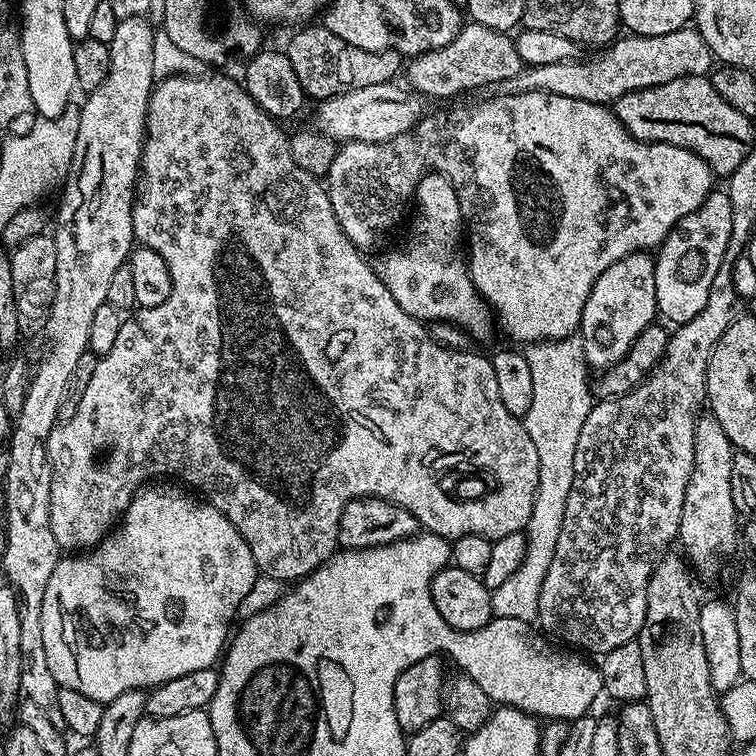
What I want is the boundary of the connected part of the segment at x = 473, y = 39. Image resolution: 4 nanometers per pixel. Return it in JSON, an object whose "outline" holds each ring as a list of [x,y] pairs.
{"outline":[[[468,22],[461,27],[450,46],[411,57],[406,64],[406,84],[413,93],[421,97],[437,96],[444,100],[447,96],[472,92],[475,88],[488,88],[491,84],[503,86],[507,80],[524,71],[525,67],[516,49],[515,39],[509,33]]]}

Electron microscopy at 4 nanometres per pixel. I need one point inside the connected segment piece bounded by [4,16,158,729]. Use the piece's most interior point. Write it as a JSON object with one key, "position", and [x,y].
{"position":[93,236]}

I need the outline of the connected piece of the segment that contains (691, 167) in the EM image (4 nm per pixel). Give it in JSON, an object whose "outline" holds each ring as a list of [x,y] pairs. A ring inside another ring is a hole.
{"outline":[[[513,92],[499,95],[493,100],[484,100],[473,108],[458,111],[456,120],[446,121],[441,128],[431,118],[421,120],[418,125],[420,136],[416,136],[417,134],[399,136],[386,141],[385,144],[353,140],[341,143],[337,147],[334,162],[330,162],[330,170],[326,177],[330,206],[334,206],[334,218],[338,218],[346,238],[350,238],[353,246],[361,250],[369,250],[368,248],[375,246],[379,236],[386,235],[403,218],[407,208],[409,211],[420,180],[428,175],[430,170],[440,173],[450,181],[458,194],[460,214],[466,225],[468,270],[472,273],[474,286],[490,305],[499,331],[501,328],[514,343],[520,344],[516,346],[539,344],[542,340],[561,340],[573,335],[579,329],[586,298],[590,298],[590,290],[594,290],[594,282],[598,282],[602,270],[614,266],[614,262],[626,258],[631,252],[659,249],[672,227],[688,214],[694,214],[694,210],[698,210],[698,206],[702,206],[704,199],[713,191],[714,173],[704,159],[682,146],[636,140],[625,130],[624,123],[616,117],[611,107],[594,102],[582,102],[578,98],[562,98],[560,94],[545,92]]]}

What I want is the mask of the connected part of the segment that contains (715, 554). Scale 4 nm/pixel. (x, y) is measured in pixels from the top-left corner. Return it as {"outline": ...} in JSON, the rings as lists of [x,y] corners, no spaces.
{"outline":[[[701,415],[694,430],[694,470],[686,486],[678,544],[681,544],[679,547],[683,555],[688,557],[702,580],[714,579],[724,562],[724,556],[735,550],[736,540],[738,544],[738,513],[734,506],[734,494],[730,490],[733,455],[730,438],[726,438],[726,430],[722,430],[716,417]]]}

